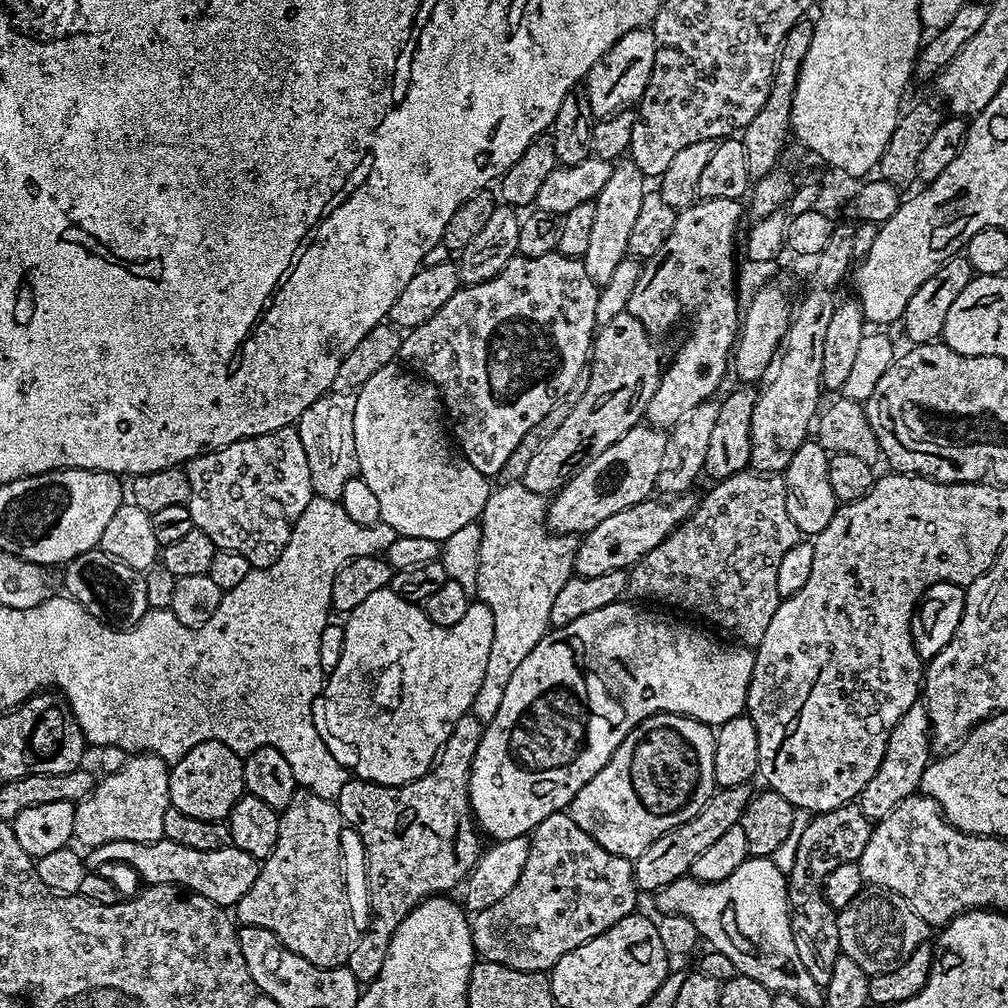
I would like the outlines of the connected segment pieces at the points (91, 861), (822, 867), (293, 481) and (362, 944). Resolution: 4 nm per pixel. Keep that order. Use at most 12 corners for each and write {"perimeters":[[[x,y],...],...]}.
{"perimeters":[[[106,842],[88,870],[125,864],[145,885],[175,884],[235,906],[260,864],[231,846]],[[859,803],[815,813],[786,873],[802,966],[823,986],[842,955],[824,897],[859,861],[874,824]],[[295,427],[186,465],[193,525],[253,568],[314,495]],[[458,718],[414,782],[349,778],[368,929],[346,965],[382,970],[410,910],[480,861],[468,783],[485,721]]]}

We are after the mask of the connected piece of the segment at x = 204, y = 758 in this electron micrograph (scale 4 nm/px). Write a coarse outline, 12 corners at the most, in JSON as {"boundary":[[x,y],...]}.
{"boundary":[[202,742],[171,765],[168,803],[227,821],[241,753]]}

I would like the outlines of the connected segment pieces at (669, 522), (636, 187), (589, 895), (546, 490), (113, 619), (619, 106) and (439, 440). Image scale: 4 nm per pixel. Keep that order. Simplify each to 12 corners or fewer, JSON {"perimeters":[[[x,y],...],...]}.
{"perimeters":[[[649,498],[583,533],[575,575],[631,569],[698,503]],[[630,158],[594,201],[586,274],[602,286],[628,256],[646,178]],[[567,811],[471,917],[480,960],[547,973],[637,911],[633,861]],[[629,312],[522,483],[545,498],[645,419],[666,364]],[[99,547],[62,568],[94,618],[133,628],[150,611],[141,573]],[[631,28],[594,62],[593,117],[639,105],[652,77],[656,36]],[[393,362],[355,398],[358,476],[399,535],[477,523],[439,390]]]}

